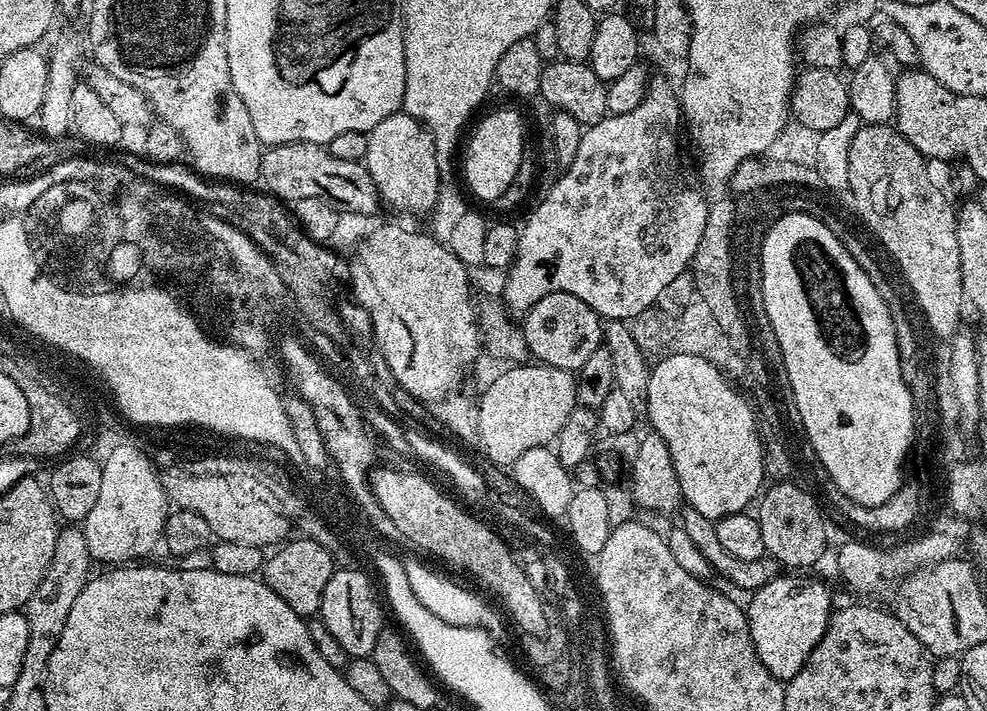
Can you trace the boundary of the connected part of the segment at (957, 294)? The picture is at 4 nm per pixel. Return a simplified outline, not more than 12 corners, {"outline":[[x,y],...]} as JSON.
{"outline":[[889,123],[850,144],[847,191],[929,331],[966,300],[955,207]]}

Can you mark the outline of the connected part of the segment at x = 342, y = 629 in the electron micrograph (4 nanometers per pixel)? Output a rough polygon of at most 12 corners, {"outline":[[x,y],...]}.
{"outline":[[333,571],[318,613],[349,657],[371,657],[381,597],[367,571]]}

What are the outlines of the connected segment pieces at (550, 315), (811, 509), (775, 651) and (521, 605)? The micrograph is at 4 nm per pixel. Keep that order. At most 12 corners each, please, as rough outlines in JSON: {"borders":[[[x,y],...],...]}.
{"borders":[[[546,294],[523,313],[531,359],[577,373],[602,346],[593,305]],[[765,487],[754,515],[767,555],[812,570],[828,548],[819,502]],[[781,574],[751,593],[762,666],[792,680],[832,617],[831,590]],[[377,467],[388,524],[469,572],[513,625],[543,631],[542,598],[495,531],[416,472]]]}

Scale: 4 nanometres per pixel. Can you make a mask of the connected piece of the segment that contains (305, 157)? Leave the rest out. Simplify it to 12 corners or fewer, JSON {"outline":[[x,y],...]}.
{"outline":[[323,144],[271,145],[260,180],[285,202],[341,213],[382,208],[361,162]]}

